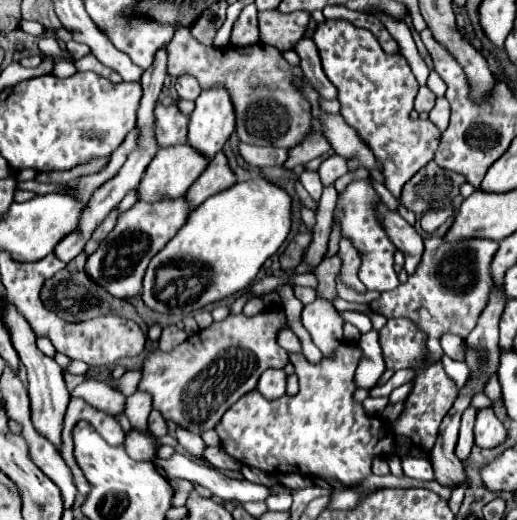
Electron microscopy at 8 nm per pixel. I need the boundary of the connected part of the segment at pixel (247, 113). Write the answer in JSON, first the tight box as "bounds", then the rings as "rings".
{"bounds":[166,30,312,148],"rings":[[[176,30],[172,42],[166,46],[166,54],[168,74],[174,80],[194,76],[202,88],[214,84],[228,86],[236,106],[236,132],[244,144],[294,148],[312,128],[312,106],[294,86],[294,78],[306,80],[306,76],[298,66],[290,66],[280,50],[264,44],[212,48],[192,38],[190,30]]]}

